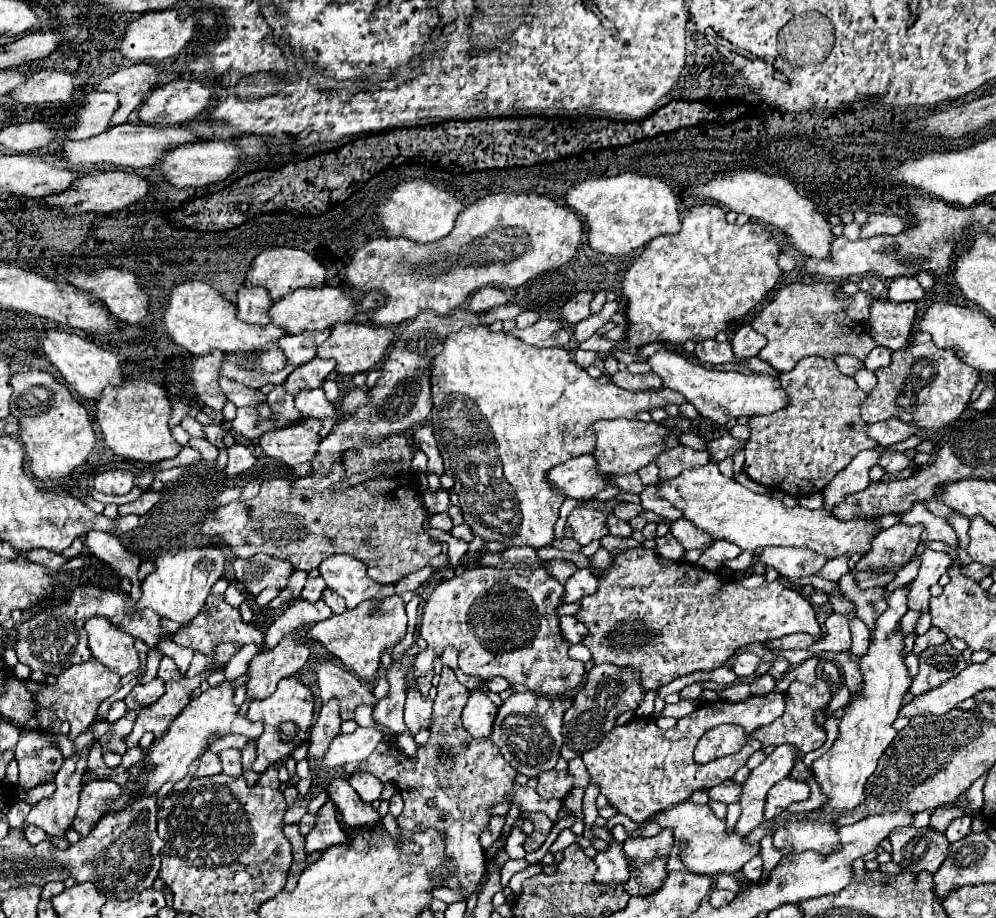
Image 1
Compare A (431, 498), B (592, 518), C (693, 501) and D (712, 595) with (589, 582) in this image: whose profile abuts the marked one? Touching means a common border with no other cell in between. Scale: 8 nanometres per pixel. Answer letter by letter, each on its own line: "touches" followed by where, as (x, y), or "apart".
A: apart
B: apart
C: apart
D: touches (591, 593)

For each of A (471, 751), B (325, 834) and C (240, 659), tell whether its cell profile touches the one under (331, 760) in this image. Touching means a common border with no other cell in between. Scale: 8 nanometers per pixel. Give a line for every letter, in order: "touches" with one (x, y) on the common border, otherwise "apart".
A: touches (366, 758)
B: apart
C: apart

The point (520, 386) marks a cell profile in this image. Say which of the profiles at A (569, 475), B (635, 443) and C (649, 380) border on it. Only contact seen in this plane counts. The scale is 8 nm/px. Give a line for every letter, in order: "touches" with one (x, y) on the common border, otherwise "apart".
A: touches (557, 465)
B: touches (601, 419)
C: touches (631, 389)

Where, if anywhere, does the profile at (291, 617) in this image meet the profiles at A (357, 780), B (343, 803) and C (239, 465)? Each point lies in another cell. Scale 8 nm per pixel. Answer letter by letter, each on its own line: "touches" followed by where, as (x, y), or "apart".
A: apart
B: apart
C: apart

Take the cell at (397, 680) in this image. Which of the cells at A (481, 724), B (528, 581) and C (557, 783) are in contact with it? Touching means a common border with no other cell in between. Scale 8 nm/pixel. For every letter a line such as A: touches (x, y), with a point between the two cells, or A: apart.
A: apart
B: touches (412, 663)
C: apart

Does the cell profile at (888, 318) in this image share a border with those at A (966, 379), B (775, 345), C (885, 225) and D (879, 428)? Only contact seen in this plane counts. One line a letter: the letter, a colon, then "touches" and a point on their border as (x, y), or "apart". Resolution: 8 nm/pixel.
A: touches (902, 348)
B: touches (870, 334)
C: apart
D: apart

